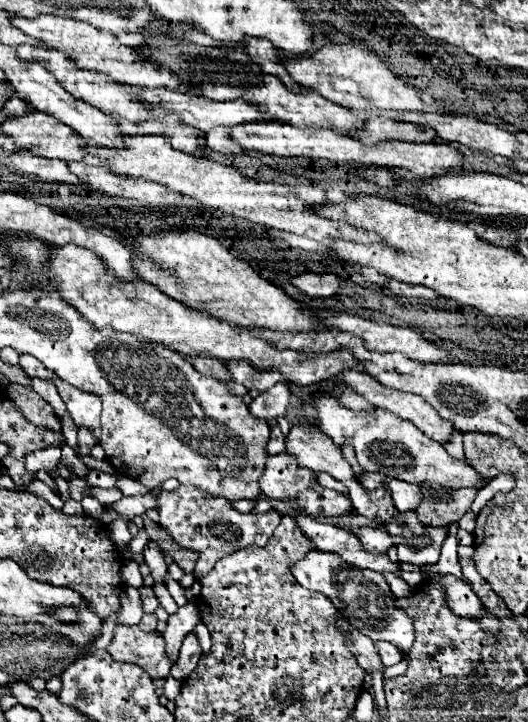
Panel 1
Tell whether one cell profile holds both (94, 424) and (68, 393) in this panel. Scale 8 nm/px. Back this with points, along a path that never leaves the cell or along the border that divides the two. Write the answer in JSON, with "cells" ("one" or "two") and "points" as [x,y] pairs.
{"cells":"one","points":[[75,394]]}

